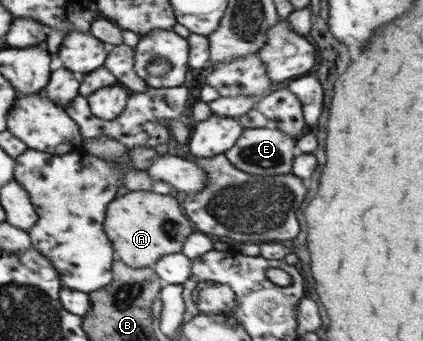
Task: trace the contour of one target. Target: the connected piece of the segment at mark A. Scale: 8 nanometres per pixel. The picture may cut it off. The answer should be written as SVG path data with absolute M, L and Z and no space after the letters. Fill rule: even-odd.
M130 191L114 199L106 207L104 233L110 239L114 253L118 253L118 259L124 265L132 269L148 268L163 255L178 253L182 249L182 243L185 242L192 229L190 224L191 222L182 215L178 201L174 197L156 195L152 191ZM171 225L176 227L176 233L172 235L168 233Z

